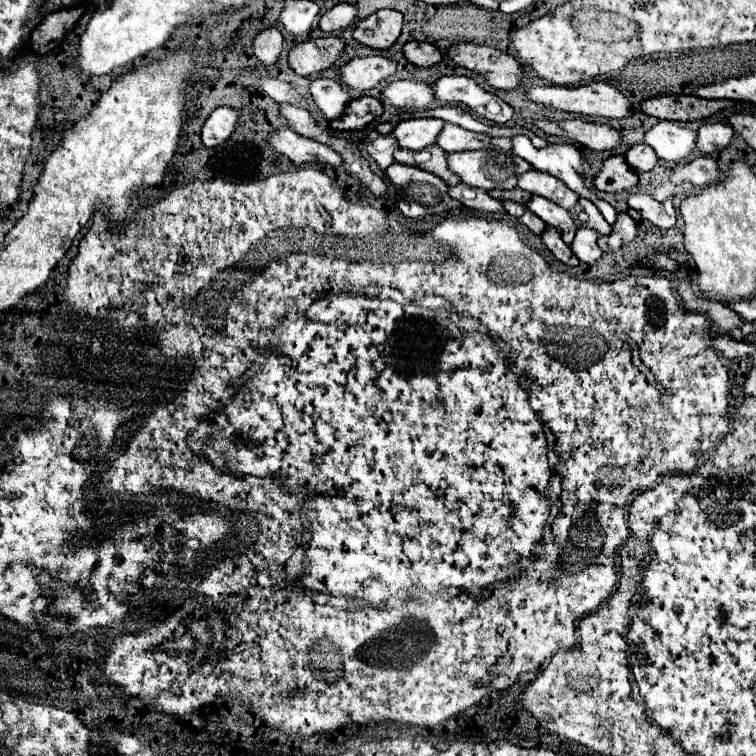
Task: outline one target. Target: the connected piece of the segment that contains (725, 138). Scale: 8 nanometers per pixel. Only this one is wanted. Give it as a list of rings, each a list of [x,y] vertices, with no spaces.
[[[703,124],[697,130],[697,148],[703,154],[725,150],[733,140],[733,128],[729,124]]]

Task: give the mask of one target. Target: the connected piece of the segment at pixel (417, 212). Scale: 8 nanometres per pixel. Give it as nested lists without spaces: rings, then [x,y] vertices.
[[[391,164],[385,174],[397,188],[399,210],[409,218],[425,218],[461,206],[461,202],[457,204],[457,200],[449,196],[449,184],[427,170]]]

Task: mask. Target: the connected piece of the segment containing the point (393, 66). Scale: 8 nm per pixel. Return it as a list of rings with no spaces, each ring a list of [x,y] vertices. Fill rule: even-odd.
[[[385,56],[355,58],[341,68],[341,82],[353,90],[371,90],[383,80],[391,78],[397,70],[397,62]]]

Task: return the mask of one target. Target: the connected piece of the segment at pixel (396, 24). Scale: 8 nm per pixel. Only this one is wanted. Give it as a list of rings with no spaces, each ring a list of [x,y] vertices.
[[[387,8],[371,14],[365,20],[359,20],[353,30],[353,38],[363,46],[385,50],[397,42],[397,38],[401,36],[401,28],[403,28],[403,14]]]

